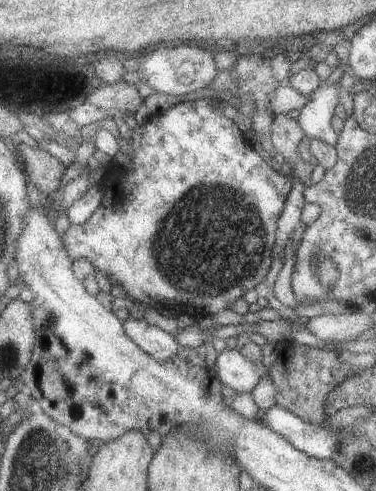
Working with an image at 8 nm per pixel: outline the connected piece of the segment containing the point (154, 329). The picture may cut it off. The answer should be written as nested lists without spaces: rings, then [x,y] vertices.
[[[130,317],[123,322],[127,334],[138,342],[143,350],[161,360],[171,360],[181,352],[182,346],[171,332],[155,324],[149,324],[146,318]]]

